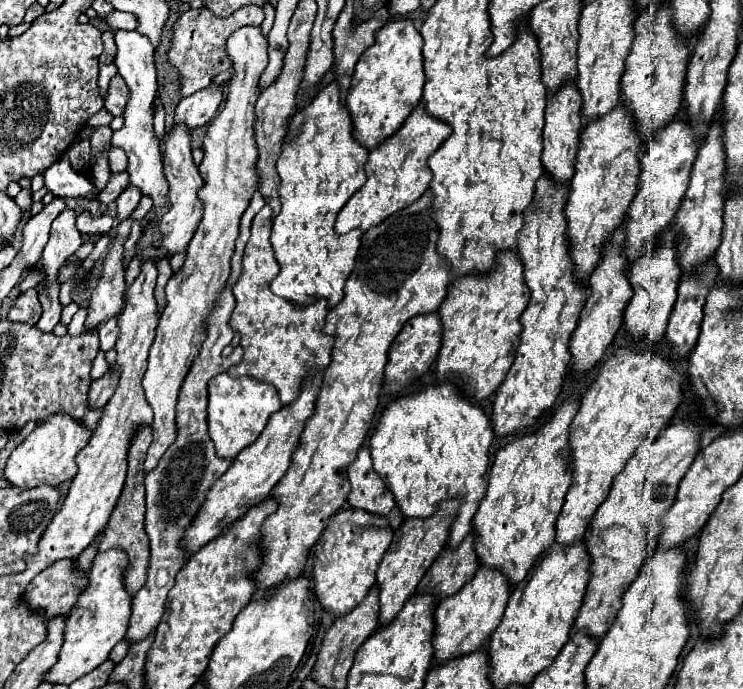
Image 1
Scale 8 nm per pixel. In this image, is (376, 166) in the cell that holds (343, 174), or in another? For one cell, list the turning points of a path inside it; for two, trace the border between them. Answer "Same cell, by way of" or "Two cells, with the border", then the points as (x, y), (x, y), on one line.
Two cells, with the border (362, 232), (361, 230), (352, 230), (346, 235), (337, 235), (334, 226), (341, 209), (366, 183), (367, 176), (365, 175), (364, 168), (369, 152)

